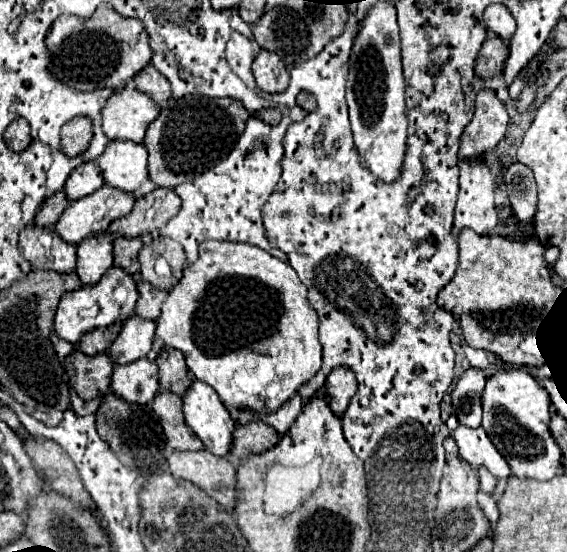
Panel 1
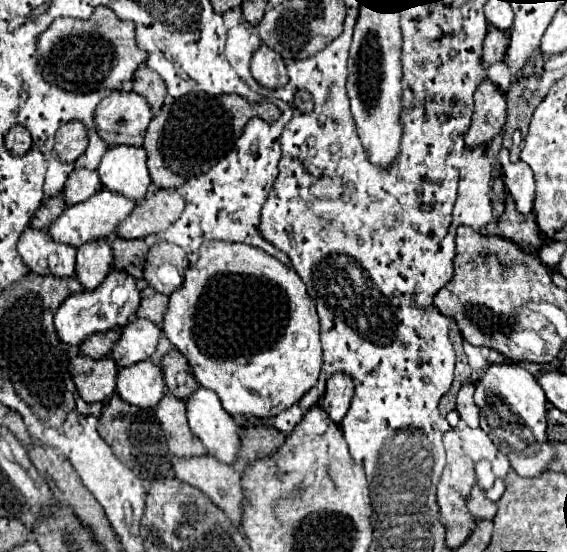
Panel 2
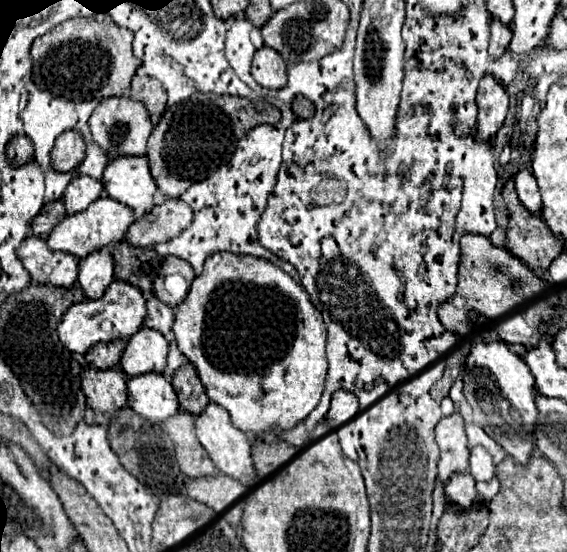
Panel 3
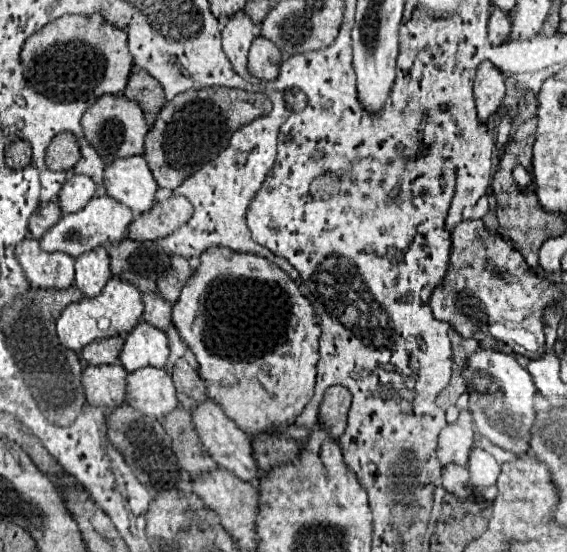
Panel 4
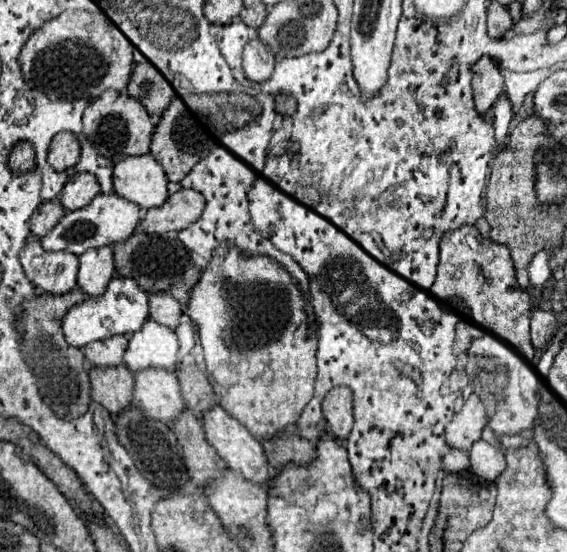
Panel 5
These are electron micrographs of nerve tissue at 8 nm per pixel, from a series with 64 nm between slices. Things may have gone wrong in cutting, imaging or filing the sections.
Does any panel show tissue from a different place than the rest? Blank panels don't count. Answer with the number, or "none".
none

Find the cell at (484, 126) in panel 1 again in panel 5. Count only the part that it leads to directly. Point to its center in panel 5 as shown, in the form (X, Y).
(488, 82)

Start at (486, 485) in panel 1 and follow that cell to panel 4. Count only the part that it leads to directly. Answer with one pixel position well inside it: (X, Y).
(484, 468)

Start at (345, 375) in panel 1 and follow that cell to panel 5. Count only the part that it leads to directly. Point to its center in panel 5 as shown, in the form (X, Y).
(337, 407)

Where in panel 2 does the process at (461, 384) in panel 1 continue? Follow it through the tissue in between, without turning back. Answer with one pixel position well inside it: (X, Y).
(465, 407)

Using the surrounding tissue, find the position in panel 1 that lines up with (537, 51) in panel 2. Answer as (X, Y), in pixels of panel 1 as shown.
(537, 51)

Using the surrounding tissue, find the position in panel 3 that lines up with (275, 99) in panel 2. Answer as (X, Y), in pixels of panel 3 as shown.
(278, 105)

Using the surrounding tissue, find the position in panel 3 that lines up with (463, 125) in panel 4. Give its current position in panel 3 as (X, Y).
(467, 131)

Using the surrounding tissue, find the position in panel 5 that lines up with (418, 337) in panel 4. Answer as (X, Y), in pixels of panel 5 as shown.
(426, 328)

